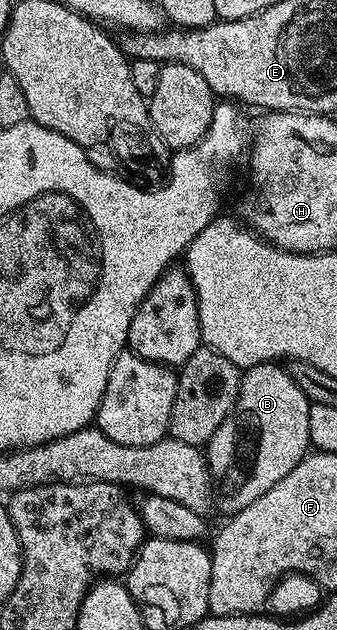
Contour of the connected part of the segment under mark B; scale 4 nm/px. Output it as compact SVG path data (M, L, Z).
M266 361L242 374L235 406L205 446L207 469L217 483L218 508L233 514L249 507L303 461L311 449L310 406L282 364Z

